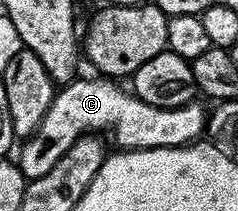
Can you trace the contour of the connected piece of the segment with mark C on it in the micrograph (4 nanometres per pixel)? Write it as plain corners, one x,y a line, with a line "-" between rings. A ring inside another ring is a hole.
79,76
66,83
49,104
49,112
45,112
41,124
32,134
26,135
24,142
27,143
19,150
17,165
19,165
21,172
27,179
34,180
45,176
45,172
49,172
49,168
53,168
57,164
57,160
61,160
61,156
65,156
65,152
69,152
69,148
73,148
73,144
78,138
82,138
83,135
92,132
103,132
99,130
111,130
112,136
115,137
116,147
124,150
185,146
189,142
194,142
204,137
209,114
206,109
203,111
199,107
200,103
198,101
190,102
188,106
178,106
177,108
157,108
153,104
145,104
145,100
141,100
130,89
122,90
119,87
122,85
118,81
106,76
94,77
82,78
82,76

